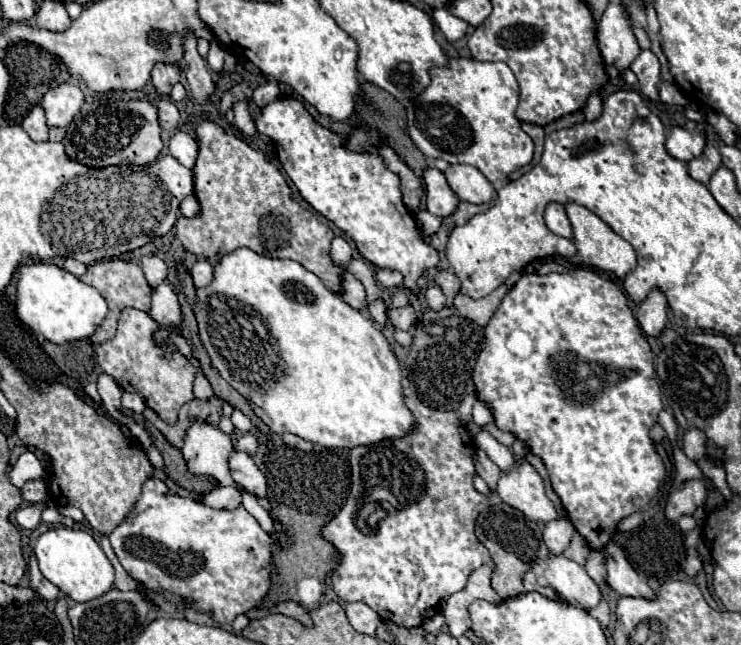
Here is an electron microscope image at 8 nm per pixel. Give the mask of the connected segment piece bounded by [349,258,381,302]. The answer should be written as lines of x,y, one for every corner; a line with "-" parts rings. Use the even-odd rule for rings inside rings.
363,258
352,259
351,262
349,262
349,272
363,282
363,286
365,286
365,290
367,290
367,300
369,300
369,302
375,300
375,294
381,294
381,290
379,290
379,286
377,286
373,268
371,268

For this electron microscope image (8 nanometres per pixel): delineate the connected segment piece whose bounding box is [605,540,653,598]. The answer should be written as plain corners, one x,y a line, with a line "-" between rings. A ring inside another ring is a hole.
613,540
605,546
607,558
607,582
609,586
619,592
621,596
653,596
653,590
649,588
647,580
631,566
621,546
617,546

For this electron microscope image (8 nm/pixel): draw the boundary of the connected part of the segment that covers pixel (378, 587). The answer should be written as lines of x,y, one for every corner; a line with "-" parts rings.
407,396
405,402
407,402
407,408
411,408
411,412
415,414
417,428
411,434
407,434
405,438
401,438
401,440
385,440
385,442
379,442
379,444
373,444
373,446
359,446
359,448
351,450
351,458
349,458
351,460
351,496
347,498
347,504
341,508
341,512
323,528
323,536
333,542
333,546
337,548
337,552
341,556
339,568
331,572
335,594
345,602
361,600
367,606
371,606
383,620
391,620
391,622
395,622
397,626
403,626
403,628
413,628
413,626
421,626
425,618
431,618
431,616
439,614
441,608
443,608
443,600
447,600
447,596
459,592
463,588
463,584
467,582
467,576
475,568
489,562
489,552
475,538
473,528
475,528
475,520
477,520
479,512
489,508
491,502
489,502
489,498
485,494
477,492
475,486
473,486
475,440
469,434
467,426
461,422
459,414
455,410
441,412
441,410
427,408
425,404
419,402
417,396

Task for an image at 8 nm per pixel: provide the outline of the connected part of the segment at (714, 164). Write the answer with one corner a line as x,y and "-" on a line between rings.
705,146
703,156
689,162
689,174
691,178
699,180
701,184
709,184
709,178
713,172
721,166
721,154
715,146

